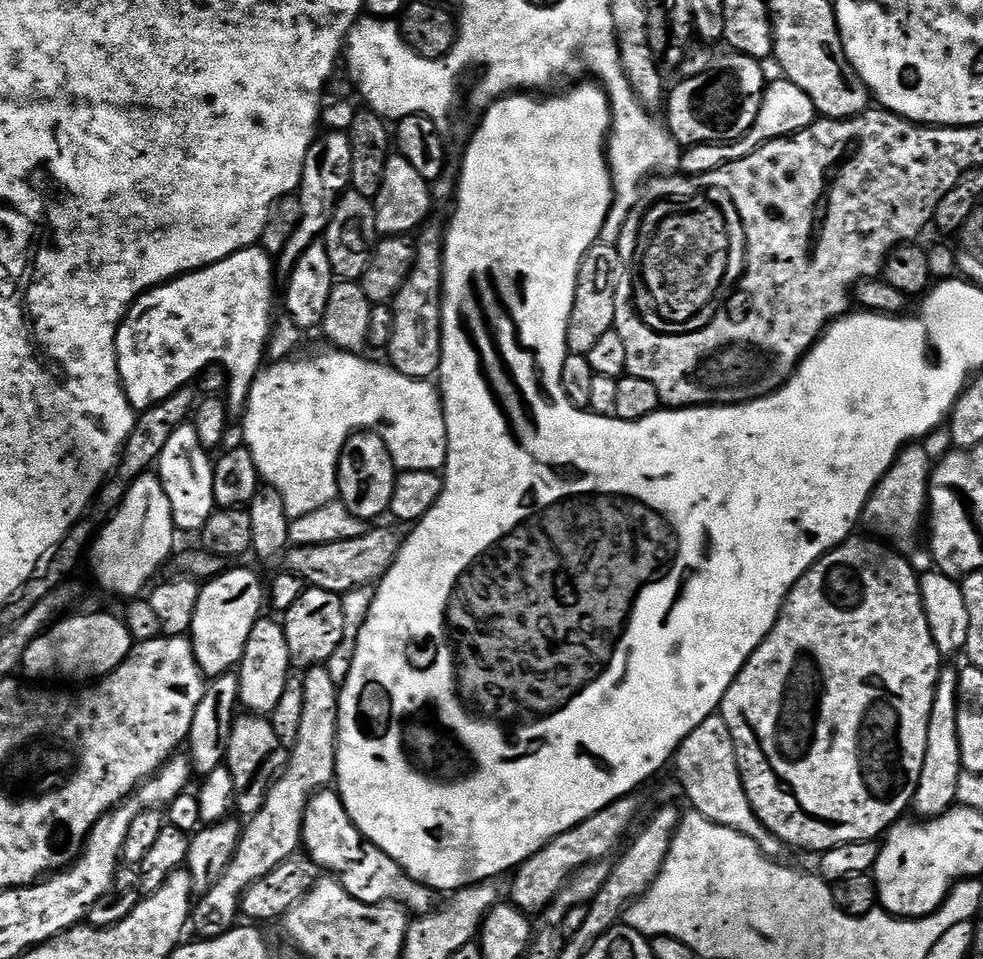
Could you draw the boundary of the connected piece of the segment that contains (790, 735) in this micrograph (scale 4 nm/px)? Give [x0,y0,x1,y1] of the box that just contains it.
[718,538,942,854]

